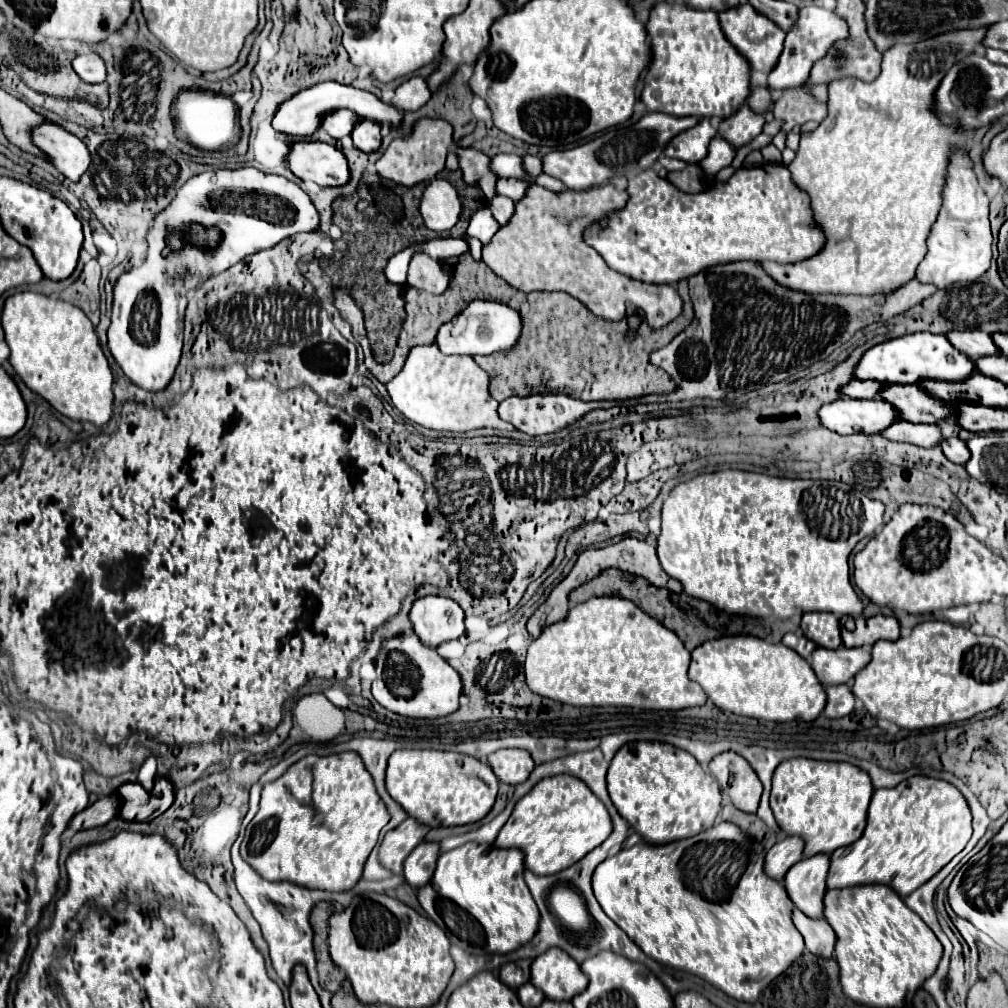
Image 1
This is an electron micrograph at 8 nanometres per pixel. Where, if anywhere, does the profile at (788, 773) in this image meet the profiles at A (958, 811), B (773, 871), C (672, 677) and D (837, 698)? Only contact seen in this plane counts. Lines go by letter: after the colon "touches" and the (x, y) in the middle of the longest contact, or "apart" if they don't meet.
A: touches (864, 827)
B: touches (800, 838)
C: apart
D: apart

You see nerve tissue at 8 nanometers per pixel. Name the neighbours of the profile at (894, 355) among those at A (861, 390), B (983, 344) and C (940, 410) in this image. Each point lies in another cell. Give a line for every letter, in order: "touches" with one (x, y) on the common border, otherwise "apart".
A: touches (871, 379)
B: touches (957, 348)
C: touches (902, 384)

